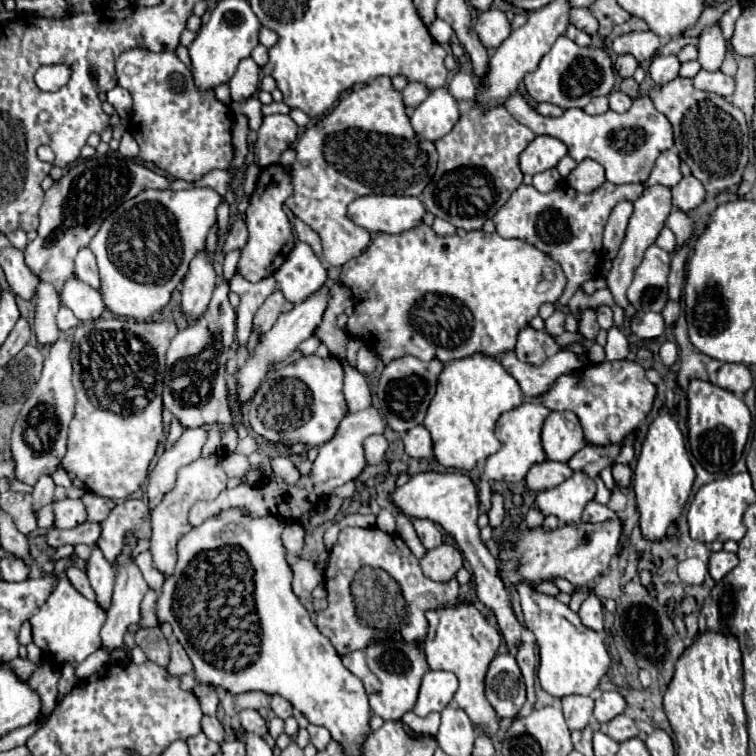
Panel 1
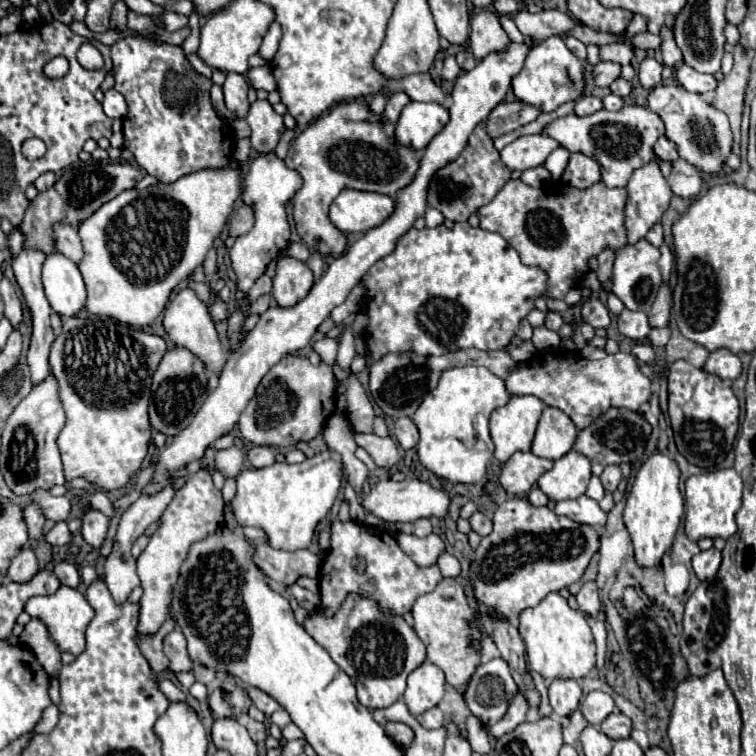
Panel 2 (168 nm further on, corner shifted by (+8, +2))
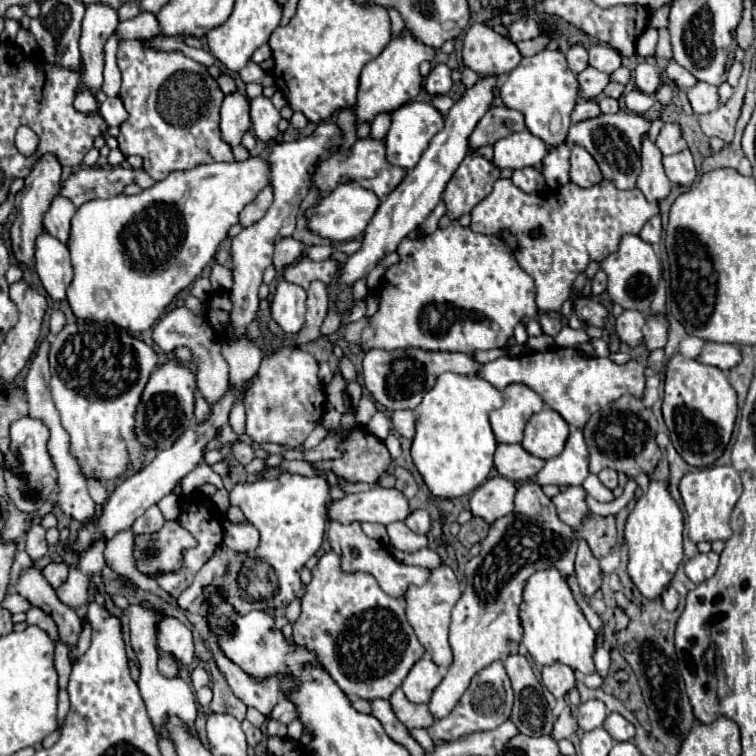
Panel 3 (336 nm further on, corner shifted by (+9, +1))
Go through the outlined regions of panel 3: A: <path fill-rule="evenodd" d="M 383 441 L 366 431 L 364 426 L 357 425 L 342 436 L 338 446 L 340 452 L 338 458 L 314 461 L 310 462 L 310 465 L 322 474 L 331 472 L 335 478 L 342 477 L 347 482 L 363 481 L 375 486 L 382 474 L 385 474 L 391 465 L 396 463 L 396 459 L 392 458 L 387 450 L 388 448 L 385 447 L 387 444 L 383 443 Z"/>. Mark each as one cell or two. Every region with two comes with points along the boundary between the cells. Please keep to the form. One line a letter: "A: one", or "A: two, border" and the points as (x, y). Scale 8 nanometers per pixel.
A: one

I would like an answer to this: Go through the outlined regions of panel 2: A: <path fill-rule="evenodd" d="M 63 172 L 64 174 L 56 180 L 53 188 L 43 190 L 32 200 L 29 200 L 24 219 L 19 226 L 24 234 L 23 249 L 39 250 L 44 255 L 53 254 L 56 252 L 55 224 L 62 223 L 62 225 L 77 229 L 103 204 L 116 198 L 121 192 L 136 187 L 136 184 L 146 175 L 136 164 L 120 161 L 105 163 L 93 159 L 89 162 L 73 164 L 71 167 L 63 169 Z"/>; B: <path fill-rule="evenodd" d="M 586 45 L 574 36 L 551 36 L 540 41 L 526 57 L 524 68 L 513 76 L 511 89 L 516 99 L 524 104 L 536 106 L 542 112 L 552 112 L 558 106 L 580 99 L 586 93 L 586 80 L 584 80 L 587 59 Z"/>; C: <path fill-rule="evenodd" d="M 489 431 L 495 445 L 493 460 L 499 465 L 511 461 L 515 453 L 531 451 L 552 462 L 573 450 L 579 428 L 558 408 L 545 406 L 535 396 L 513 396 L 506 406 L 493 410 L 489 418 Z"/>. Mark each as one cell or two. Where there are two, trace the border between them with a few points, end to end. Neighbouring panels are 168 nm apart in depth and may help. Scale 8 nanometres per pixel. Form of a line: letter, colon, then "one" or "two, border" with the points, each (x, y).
A: one
B: two, border (563, 37), (565, 45), (583, 62)
C: two, border (545, 406), (536, 424), (531, 441), (531, 450)

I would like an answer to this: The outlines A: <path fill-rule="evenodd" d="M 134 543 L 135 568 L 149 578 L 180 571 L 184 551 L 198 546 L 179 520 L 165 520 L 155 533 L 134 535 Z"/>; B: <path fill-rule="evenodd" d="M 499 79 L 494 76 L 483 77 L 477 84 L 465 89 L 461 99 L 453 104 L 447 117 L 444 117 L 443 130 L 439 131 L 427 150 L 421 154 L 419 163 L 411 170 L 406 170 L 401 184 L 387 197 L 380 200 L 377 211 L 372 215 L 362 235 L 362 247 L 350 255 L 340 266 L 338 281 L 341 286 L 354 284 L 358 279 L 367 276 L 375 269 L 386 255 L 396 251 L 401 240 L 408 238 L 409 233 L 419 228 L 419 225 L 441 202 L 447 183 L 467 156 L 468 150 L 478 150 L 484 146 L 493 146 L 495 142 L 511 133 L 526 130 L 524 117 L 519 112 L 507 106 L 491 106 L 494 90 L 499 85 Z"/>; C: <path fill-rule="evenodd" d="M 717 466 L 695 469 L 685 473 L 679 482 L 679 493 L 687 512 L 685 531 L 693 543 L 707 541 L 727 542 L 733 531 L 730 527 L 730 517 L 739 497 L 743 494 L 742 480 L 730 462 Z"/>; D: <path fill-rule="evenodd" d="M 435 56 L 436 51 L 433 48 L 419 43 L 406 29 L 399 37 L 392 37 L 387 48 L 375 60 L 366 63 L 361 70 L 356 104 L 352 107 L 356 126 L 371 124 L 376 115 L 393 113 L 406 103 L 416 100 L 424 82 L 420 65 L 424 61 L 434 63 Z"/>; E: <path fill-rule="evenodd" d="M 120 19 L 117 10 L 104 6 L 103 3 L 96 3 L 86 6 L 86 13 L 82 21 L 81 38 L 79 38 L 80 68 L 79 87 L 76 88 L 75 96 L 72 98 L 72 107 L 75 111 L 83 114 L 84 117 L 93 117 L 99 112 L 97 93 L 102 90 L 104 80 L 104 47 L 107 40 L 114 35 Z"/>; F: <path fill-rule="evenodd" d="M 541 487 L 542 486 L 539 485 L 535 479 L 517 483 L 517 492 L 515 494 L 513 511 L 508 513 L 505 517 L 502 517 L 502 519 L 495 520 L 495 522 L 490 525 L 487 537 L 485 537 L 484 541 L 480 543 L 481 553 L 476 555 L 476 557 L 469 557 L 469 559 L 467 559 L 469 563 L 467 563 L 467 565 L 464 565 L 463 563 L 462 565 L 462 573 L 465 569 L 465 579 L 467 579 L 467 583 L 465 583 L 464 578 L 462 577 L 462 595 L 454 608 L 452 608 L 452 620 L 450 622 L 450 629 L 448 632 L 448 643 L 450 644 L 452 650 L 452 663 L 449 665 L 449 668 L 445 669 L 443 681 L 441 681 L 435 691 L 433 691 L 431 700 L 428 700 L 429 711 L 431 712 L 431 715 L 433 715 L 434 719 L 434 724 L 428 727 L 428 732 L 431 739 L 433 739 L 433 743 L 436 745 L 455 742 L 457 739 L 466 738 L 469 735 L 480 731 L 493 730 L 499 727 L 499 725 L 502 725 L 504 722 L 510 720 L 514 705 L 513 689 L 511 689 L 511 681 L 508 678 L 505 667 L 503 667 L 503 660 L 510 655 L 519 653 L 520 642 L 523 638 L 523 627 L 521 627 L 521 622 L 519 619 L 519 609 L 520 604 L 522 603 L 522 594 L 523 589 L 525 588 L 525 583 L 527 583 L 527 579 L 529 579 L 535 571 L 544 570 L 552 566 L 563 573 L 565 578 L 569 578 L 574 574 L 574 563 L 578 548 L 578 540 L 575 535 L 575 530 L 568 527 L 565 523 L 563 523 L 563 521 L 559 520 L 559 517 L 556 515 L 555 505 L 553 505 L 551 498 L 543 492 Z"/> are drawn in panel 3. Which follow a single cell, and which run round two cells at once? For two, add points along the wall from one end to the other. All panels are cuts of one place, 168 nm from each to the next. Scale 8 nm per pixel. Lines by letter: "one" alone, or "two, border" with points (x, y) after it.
A: one
B: two, border (490, 105), (468, 135), (467, 141), (470, 149)
C: one
D: one
E: one
F: two, border (502, 661), (491, 662), (481, 669), (469, 681), (468, 687), (453, 710), (434, 722)

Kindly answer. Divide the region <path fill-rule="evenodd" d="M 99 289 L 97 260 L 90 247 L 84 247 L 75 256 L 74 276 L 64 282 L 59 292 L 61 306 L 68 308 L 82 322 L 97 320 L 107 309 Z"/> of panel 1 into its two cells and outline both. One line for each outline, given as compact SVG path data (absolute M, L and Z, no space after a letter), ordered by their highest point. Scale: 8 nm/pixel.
M90 247L82 248L75 256L74 275L92 288L100 289L97 260Z
M75 275L64 282L59 296L61 306L68 308L76 319L82 322L92 322L101 318L107 309L99 289L92 288Z

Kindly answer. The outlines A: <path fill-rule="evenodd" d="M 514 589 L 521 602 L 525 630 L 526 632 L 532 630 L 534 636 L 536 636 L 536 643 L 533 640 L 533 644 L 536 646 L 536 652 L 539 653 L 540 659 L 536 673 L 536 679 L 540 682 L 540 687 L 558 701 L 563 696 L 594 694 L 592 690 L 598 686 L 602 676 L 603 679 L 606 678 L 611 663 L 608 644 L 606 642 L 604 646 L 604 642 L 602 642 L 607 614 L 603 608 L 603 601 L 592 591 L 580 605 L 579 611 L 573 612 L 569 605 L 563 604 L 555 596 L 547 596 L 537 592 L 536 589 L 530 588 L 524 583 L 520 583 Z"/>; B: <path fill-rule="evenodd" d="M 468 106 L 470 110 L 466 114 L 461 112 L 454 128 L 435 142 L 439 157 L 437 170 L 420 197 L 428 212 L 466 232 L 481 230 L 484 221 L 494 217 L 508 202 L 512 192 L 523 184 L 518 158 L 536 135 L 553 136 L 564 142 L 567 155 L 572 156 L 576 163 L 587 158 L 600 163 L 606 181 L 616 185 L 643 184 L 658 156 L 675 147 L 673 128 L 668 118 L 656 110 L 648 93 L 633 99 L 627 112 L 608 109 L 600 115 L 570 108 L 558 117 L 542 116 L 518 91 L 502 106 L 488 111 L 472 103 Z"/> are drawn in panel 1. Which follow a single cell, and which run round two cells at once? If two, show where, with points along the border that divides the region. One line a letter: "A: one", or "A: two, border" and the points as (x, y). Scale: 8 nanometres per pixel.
A: two, border (577, 612), (579, 619), (585, 625), (601, 634)
B: two, border (503, 104), (503, 107), (516, 120), (537, 134)

